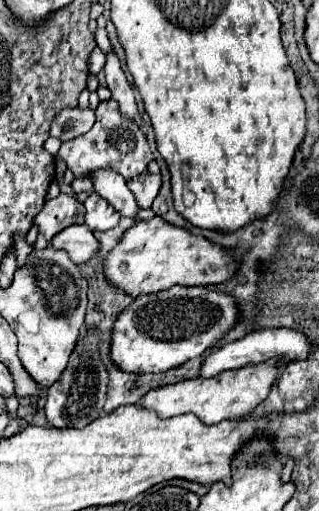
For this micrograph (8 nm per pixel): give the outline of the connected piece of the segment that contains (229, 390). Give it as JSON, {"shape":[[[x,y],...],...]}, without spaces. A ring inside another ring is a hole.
{"shape":[[[269,359],[265,363],[253,365],[249,363],[247,367],[235,369],[235,371],[223,371],[223,375],[217,375],[215,379],[189,379],[181,381],[171,387],[161,387],[151,391],[147,399],[143,399],[143,407],[153,409],[159,413],[159,417],[173,417],[181,413],[193,413],[197,415],[205,425],[217,425],[223,419],[235,419],[251,413],[261,401],[267,399],[271,385],[277,379],[277,361]]]}

